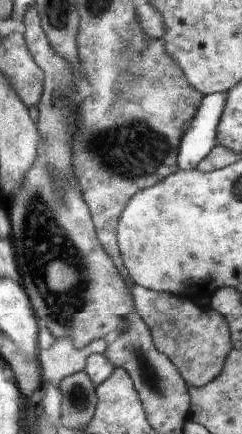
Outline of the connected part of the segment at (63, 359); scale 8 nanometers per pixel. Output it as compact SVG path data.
M69 338L55 339L49 350L38 351L38 364L42 373L43 384L52 384L59 388L61 380L76 372L85 370L87 358L93 353L105 354L105 339L93 340L85 348L77 348Z

